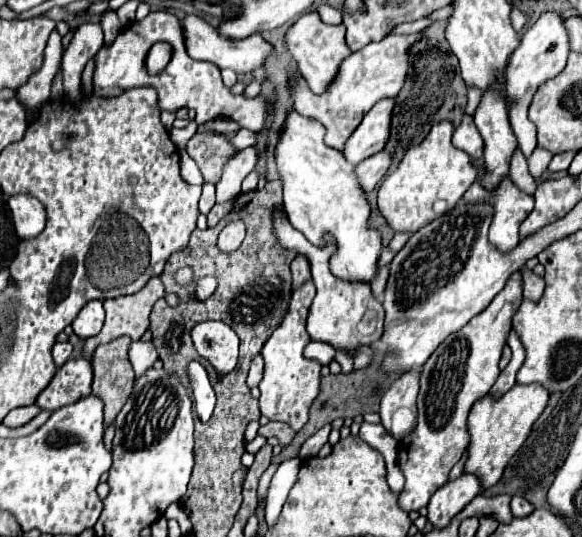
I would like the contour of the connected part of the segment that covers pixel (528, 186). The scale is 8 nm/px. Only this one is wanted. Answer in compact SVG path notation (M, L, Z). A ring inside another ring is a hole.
M516 149L510 159L510 179L514 181L514 185L518 189L522 189L528 195L534 195L534 191L538 187L534 177L528 173L528 163L526 163L526 157L522 155L520 149Z

